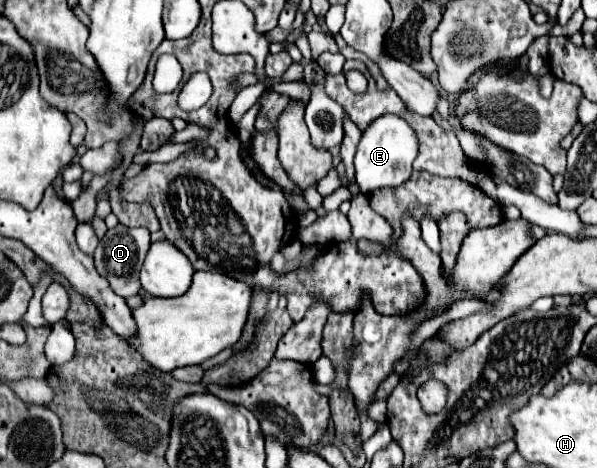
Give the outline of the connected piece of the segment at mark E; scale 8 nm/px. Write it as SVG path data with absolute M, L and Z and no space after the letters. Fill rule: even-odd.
M397 115L379 117L363 131L357 155L355 155L355 177L361 193L369 195L375 189L399 187L403 185L413 171L413 159L417 157L417 137L413 129L401 121Z

